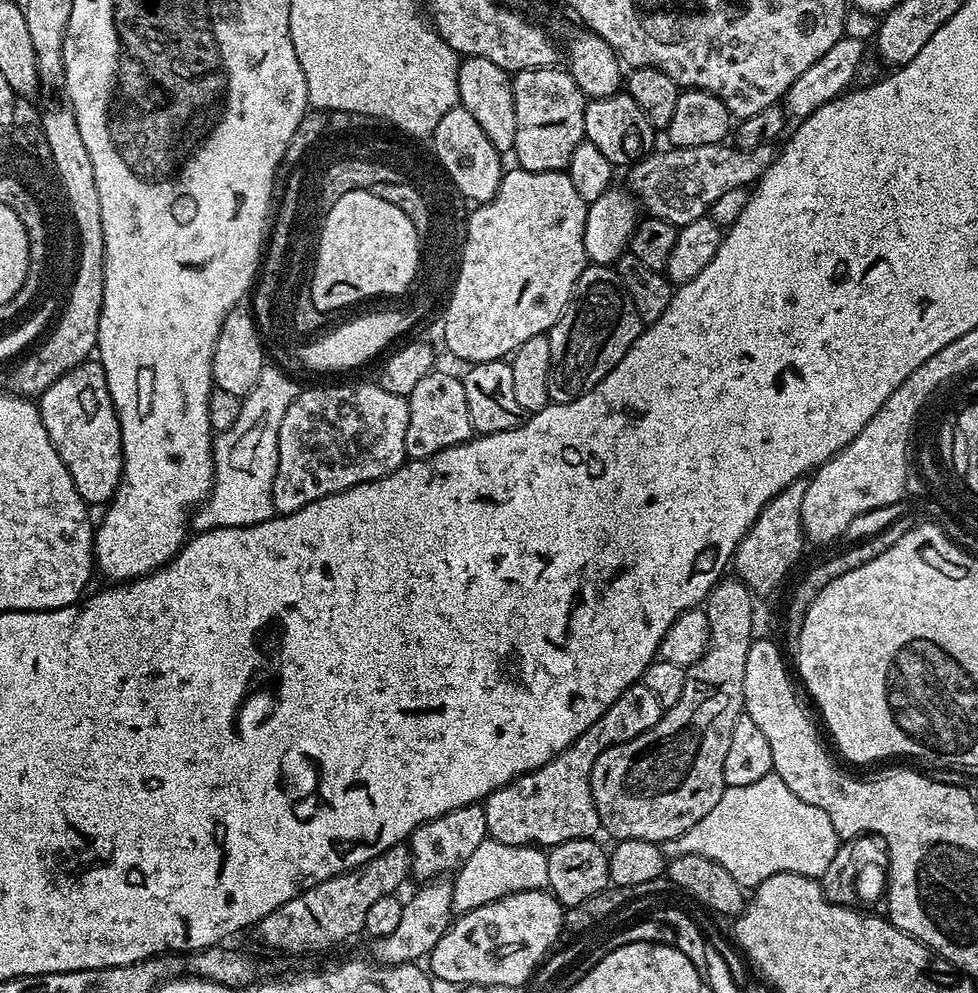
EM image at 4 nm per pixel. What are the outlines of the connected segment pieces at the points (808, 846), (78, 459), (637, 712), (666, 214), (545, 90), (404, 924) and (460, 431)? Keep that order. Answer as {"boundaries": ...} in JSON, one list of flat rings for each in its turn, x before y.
{"boundaries":[[[774,774,766,778,758,778,758,782,750,782,750,786,725,787,722,798,718,798,714,810,702,818,702,822,694,822,686,834,666,841,662,845,665,857,698,854,702,858,710,858,710,862,718,862,718,866,726,869,746,890,757,888,766,878,783,872,797,872,803,876,818,878,830,866,830,858,834,858,836,849,842,841,840,835,830,823,830,817,818,806,810,806,810,802,802,802,782,778]],[[99,359,83,360,78,366,74,366,66,374,62,374,62,378,55,380,39,396,38,407,42,426,46,426,46,434,50,434,50,442,54,446,54,450,58,450,58,458,62,458,80,497,89,506,107,505,117,488,120,487,120,479,124,473,124,455,122,454,122,434,120,433,118,414,114,402,110,398,106,374]],[[642,682,631,684,612,703,610,710,606,710,606,714,602,714,602,718,598,718,598,722,585,730,569,748,546,762,546,766,516,777,482,801,489,837,506,842,506,846,531,844,545,850,562,842,595,837,595,832,599,833,601,827,590,790,590,774,594,762,598,762,598,754,610,750,615,744,638,738,638,734,657,724,661,715,662,709,654,693,646,690]],[[725,142,689,148,669,147,667,151,653,151,631,165,627,169,626,188,649,217,683,226,709,215,712,204,718,202,718,197,726,194,726,190,755,185,760,175,774,162,778,148,771,143,745,150]],[[560,66,535,68,512,76,514,114,518,118,518,134,514,134,512,152,515,163,531,172,562,172,567,169,570,154,584,141,584,91,574,82,570,73]],[[437,878,419,885,420,889,404,900,402,918,394,934,375,937,371,941,371,959,378,964,415,964,423,961,428,953,448,933,448,926,454,919,452,910,452,880]],[[433,370,406,397,410,410,410,422,406,422,406,457,421,460,438,454,450,446,458,446,471,440,474,433,470,426,470,413,466,406,466,390,459,375]]]}

